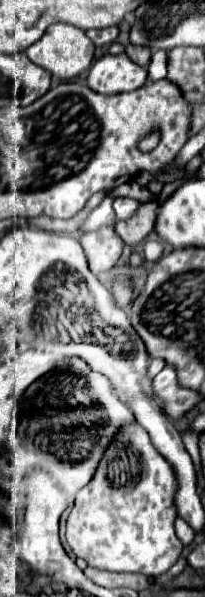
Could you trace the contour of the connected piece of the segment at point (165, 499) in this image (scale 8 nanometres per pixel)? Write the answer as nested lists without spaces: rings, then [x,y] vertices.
[[[137,422],[125,424],[105,448],[93,480],[77,494],[75,506],[67,518],[67,544],[75,556],[83,558],[93,568],[109,572],[137,572],[157,578],[181,556],[181,542],[173,528],[177,518],[177,488],[179,482],[173,466],[157,452],[145,428],[141,428]]]

